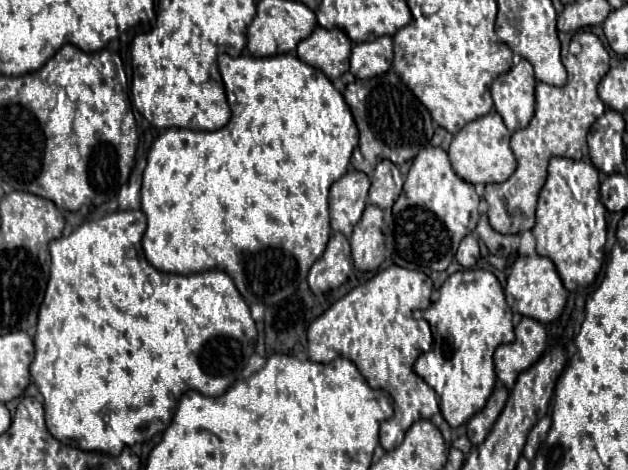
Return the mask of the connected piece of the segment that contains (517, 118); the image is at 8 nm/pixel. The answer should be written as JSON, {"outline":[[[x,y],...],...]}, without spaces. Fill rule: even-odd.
{"outline":[[[521,59],[507,73],[501,73],[491,85],[491,95],[507,129],[525,129],[535,111],[535,75],[531,63]]]}

